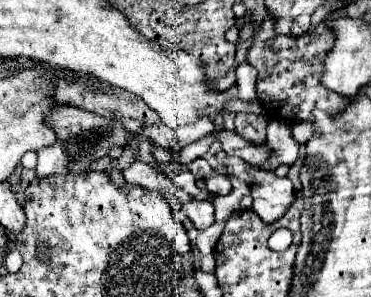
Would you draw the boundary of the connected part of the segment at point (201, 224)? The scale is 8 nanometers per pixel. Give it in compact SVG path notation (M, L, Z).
M189 201L189 203L181 203L181 211L193 221L193 225L201 231L207 229L209 225L213 225L215 215L213 215L213 201Z

